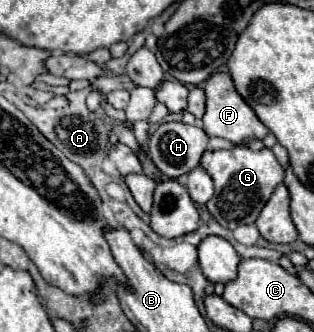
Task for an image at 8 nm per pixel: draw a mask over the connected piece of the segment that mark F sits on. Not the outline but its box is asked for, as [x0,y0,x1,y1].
[203,72,269,144]

